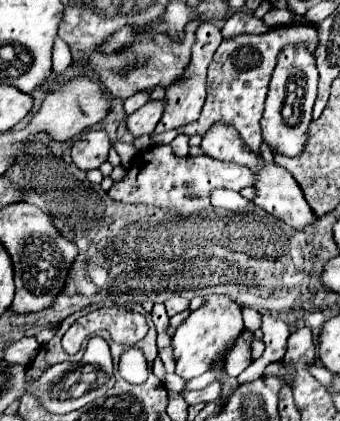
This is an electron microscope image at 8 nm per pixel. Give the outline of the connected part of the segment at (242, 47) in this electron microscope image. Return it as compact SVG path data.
M286 25L286 27L274 29L266 35L238 35L234 39L222 41L222 45L214 53L214 59L208 67L208 97L206 97L200 119L178 131L168 131L168 133L158 133L158 135L152 133L150 135L152 143L168 145L180 133L186 133L190 137L192 135L202 137L210 129L210 125L214 125L216 121L224 121L224 123L236 127L236 131L240 133L240 137L244 139L244 143L250 149L258 151L260 143L262 143L260 117L262 117L262 109L264 109L268 81L270 81L272 69L276 65L276 55L288 43L304 43L304 45L308 45L310 53L314 53L316 41L318 41L318 37L316 37L314 27L296 27L296 25Z

